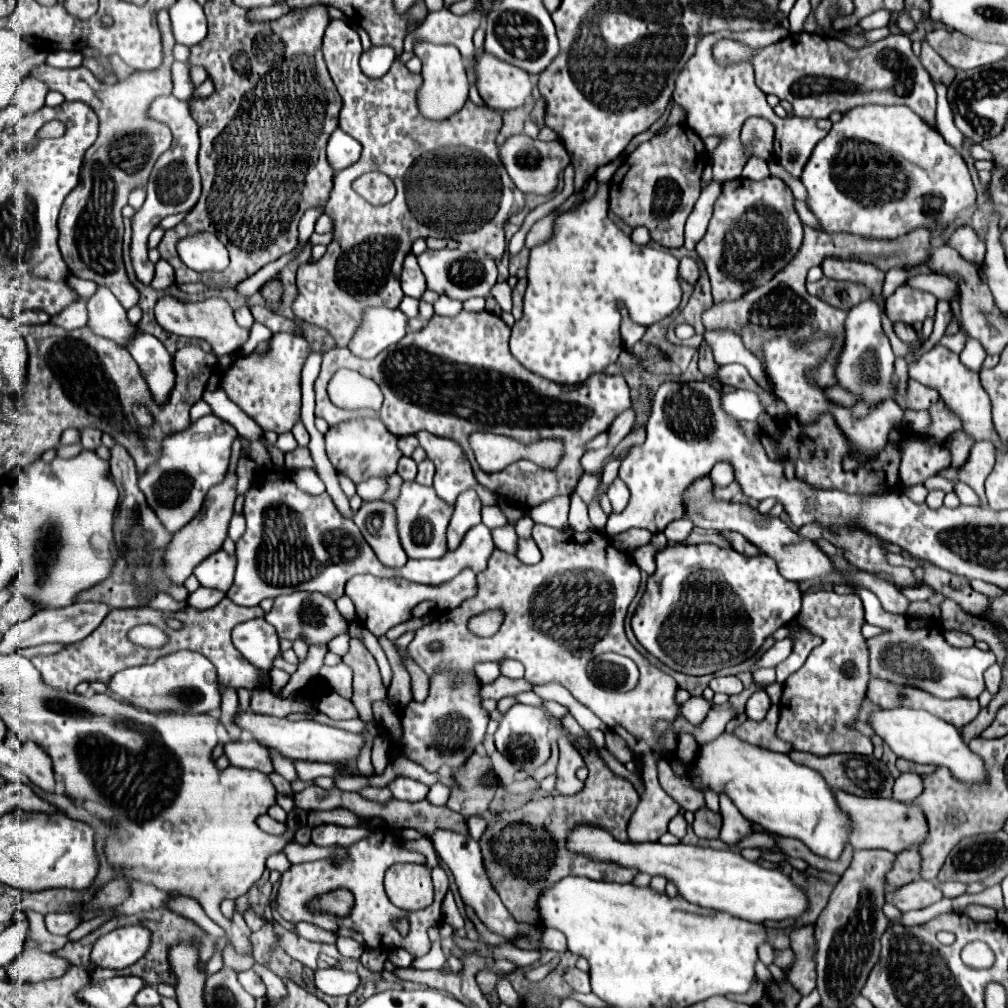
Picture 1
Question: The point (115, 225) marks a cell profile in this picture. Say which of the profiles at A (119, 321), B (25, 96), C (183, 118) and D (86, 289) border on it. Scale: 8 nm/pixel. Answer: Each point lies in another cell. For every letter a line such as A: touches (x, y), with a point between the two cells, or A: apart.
A: touches (114, 295)
B: touches (41, 79)
C: touches (150, 103)
D: touches (86, 279)

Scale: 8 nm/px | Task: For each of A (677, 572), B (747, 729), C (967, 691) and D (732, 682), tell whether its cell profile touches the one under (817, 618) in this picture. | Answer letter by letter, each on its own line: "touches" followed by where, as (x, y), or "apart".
A: touches (800, 605)
B: touches (776, 730)
C: touches (858, 596)
D: apart

